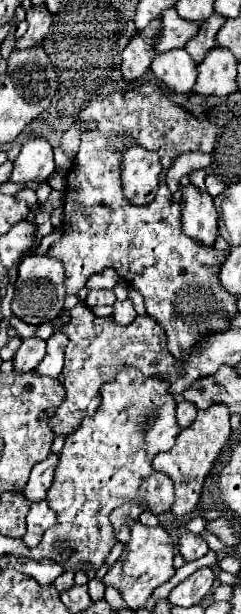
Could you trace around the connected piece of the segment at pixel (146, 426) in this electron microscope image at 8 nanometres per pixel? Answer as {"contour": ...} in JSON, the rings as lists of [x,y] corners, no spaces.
{"contour":[[[124,367],[118,377],[110,383],[106,383],[100,391],[102,403],[96,409],[96,413],[80,423],[80,429],[76,429],[72,435],[66,437],[64,449],[60,451],[60,463],[54,473],[54,483],[48,489],[48,505],[56,511],[58,523],[56,527],[50,527],[44,535],[38,547],[26,549],[24,557],[28,559],[44,559],[52,557],[60,563],[64,563],[66,569],[80,571],[80,565],[90,561],[96,569],[106,561],[108,553],[112,551],[116,543],[116,531],[110,523],[110,513],[128,503],[128,501],[145,501],[146,509],[155,515],[160,515],[172,507],[174,501],[174,483],[168,479],[166,473],[156,471],[152,467],[152,459],[160,451],[168,451],[174,445],[174,439],[180,431],[176,423],[176,401],[174,395],[168,391],[170,383],[156,375],[156,377],[144,377],[142,371],[134,367]]]}

